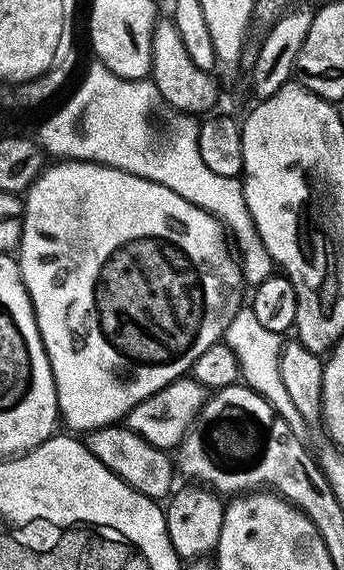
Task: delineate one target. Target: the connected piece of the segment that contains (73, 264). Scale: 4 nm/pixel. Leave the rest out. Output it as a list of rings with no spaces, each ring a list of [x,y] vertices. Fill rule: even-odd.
[[[57,161],[53,164],[54,167],[46,166],[24,192],[25,220],[21,234],[19,262],[21,276],[33,302],[33,312],[51,365],[60,418],[64,426],[66,423],[70,427],[66,427],[70,432],[88,433],[97,431],[101,427],[112,427],[118,421],[124,420],[131,408],[139,405],[139,401],[151,397],[151,393],[159,393],[159,389],[171,385],[171,381],[192,372],[195,361],[199,361],[200,355],[205,350],[211,349],[211,345],[222,342],[229,322],[243,303],[241,301],[242,267],[235,258],[230,244],[225,244],[227,231],[220,220],[210,212],[192,204],[191,201],[184,200],[177,192],[172,192],[171,189],[155,181],[145,180],[141,176],[133,176],[131,173],[95,162]]]

